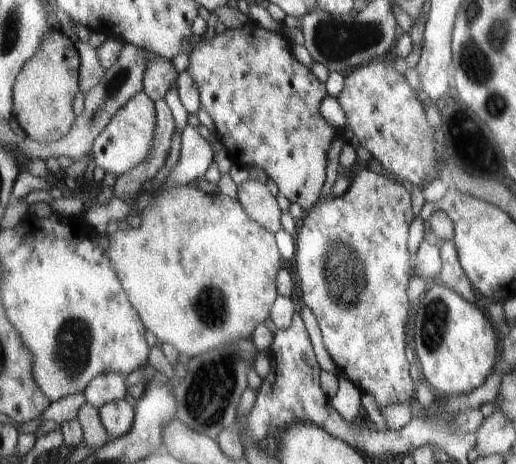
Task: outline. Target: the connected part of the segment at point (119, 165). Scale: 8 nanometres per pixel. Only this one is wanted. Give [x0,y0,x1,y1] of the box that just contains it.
[92,91,156,180]

